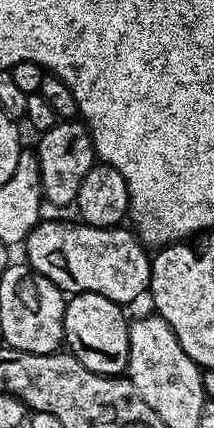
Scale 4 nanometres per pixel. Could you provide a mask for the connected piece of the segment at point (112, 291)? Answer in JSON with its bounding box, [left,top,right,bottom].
[25,219,151,306]

